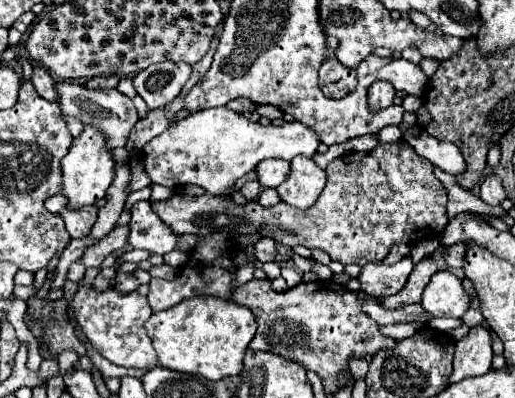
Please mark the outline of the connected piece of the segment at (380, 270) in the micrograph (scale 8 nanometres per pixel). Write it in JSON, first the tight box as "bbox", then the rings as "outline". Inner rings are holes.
{"bbox":[359,257,413,297],"outline":[[[405,257],[395,265],[367,263],[365,267],[361,267],[361,275],[359,275],[361,291],[371,297],[395,295],[405,287],[411,271],[413,271],[411,257]]]}

